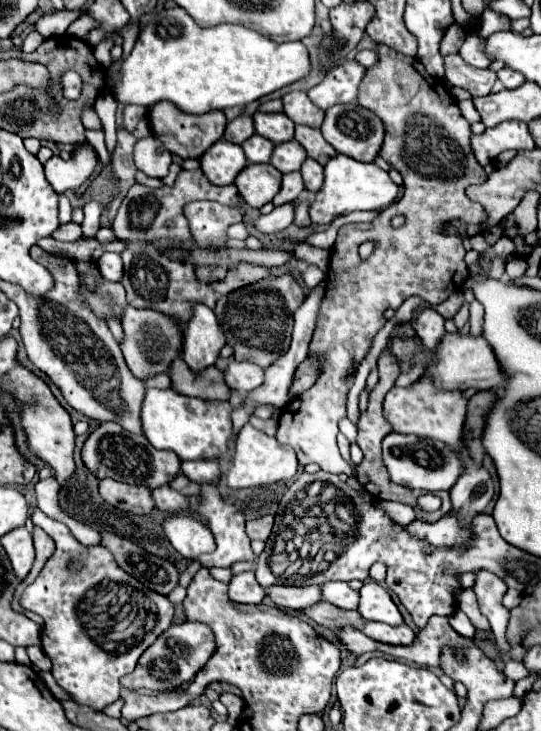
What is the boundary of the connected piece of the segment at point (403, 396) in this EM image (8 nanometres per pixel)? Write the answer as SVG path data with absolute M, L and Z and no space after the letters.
M422 375L410 387L392 387L384 399L384 417L392 423L394 431L412 433L426 431L426 439L444 441L450 447L462 443L462 427L466 419L466 403L462 391L434 391L434 383Z

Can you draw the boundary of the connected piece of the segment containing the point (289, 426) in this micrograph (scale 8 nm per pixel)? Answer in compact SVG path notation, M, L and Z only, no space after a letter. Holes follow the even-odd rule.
M382 43L376 47L376 53L378 53L376 65L366 69L362 87L358 87L358 105L370 109L382 119L386 137L380 149L380 157L402 175L404 193L396 203L382 209L370 223L352 223L340 227L338 239L330 253L330 269L328 269L330 291L326 293L326 299L322 301L322 307L318 311L318 329L314 331L314 339L310 343L310 355L322 357L326 365L318 381L282 409L276 433L276 439L280 443L290 445L296 451L300 465L318 463L322 471L336 475L346 473L350 477L354 475L354 467L340 457L336 445L338 421L346 417L346 395L350 391L350 385L344 377L350 365L360 363L368 353L372 337L384 327L382 315L388 307L398 309L404 303L404 299L412 295L420 295L432 305L442 303L444 299L436 297L448 297L450 293L458 291L462 281L466 281L466 277L470 275L468 267L442 267L442 251L464 251L464 245L462 237L442 233L440 227L434 227L434 221L464 222L468 236L481 234L480 225L486 221L484 207L466 197L466 187L484 183L488 179L488 173L474 159L474 151L470 151L470 135L472 135L470 123L462 117L456 99L450 95L450 91L442 85L440 79L432 79L430 75L426 75L426 71L422 69L416 57L406 57ZM364 241L374 243L374 251L368 259L360 259L358 255L358 247Z

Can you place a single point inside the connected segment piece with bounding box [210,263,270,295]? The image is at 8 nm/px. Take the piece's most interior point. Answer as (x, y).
(244, 274)

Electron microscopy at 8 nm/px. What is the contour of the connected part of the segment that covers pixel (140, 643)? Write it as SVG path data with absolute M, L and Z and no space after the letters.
M40 509L34 511L32 521L54 539L56 551L36 581L24 589L20 605L22 609L34 611L44 619L40 645L52 661L52 675L56 683L72 697L74 703L102 713L106 705L114 703L120 697L120 677L132 673L140 655L172 625L174 605L168 601L168 597L142 587L142 583L122 571L114 555L110 555L110 551L104 547L80 545L64 523L44 515Z

